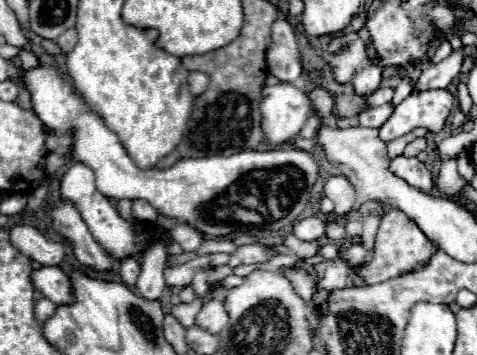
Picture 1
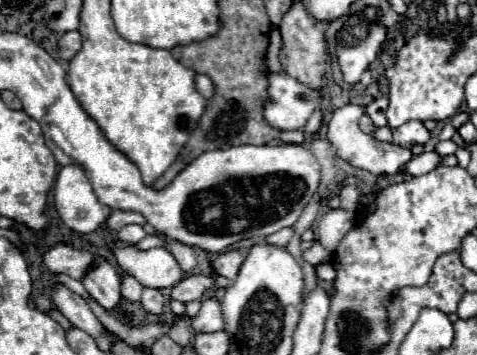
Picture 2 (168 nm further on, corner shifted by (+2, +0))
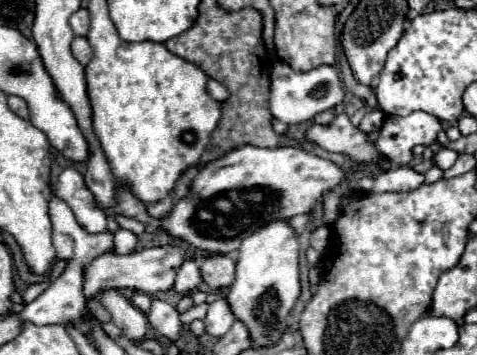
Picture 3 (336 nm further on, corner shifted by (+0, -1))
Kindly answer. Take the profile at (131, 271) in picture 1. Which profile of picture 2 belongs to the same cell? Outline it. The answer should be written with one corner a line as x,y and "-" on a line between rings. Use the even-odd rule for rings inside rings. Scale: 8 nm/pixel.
125,276
123,278
123,282
121,282
123,298
127,298
131,302
139,302
141,300
141,290
143,290
143,286
133,276

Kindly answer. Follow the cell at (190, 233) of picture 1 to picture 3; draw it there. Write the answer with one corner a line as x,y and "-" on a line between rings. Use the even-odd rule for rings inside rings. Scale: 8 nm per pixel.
185,259
181,269
179,269
179,273
177,273
173,289
179,291
181,295
187,295
187,293
197,289
199,281
201,281
201,271
199,271
195,259

